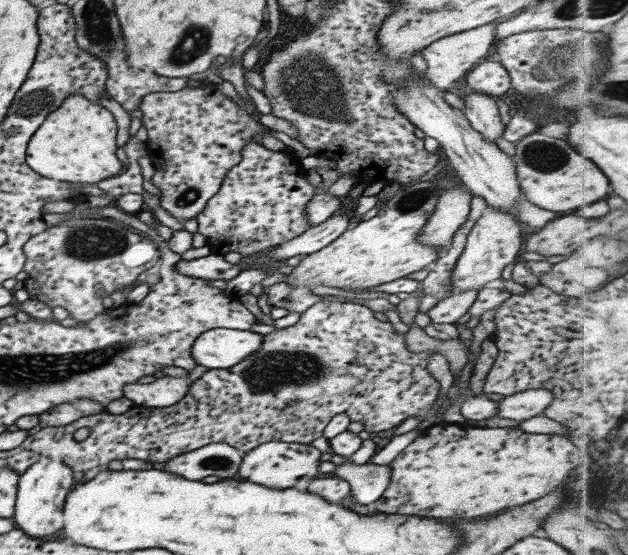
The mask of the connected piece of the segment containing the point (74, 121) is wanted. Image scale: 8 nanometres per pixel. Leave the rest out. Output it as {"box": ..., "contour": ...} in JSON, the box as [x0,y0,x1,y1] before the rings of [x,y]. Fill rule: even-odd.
{"box":[25,95,125,185],"contour":[[[69,95],[33,133],[31,141],[27,143],[25,161],[41,177],[93,185],[107,177],[115,177],[125,166],[115,156],[116,133],[115,119],[105,107],[81,95]]]}

